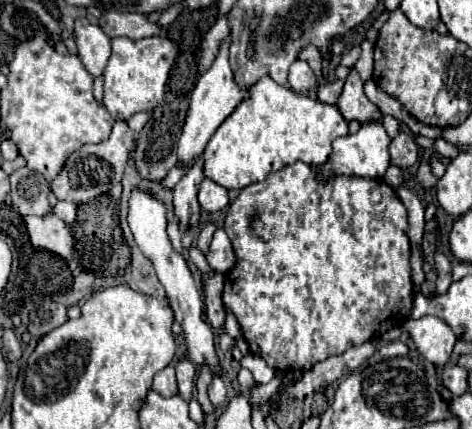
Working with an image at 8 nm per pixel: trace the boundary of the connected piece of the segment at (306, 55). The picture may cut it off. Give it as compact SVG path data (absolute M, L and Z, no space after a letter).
M306 45L306 47L298 53L298 59L306 61L306 63L314 69L314 73L320 75L320 69L322 69L322 55L320 55L320 51L318 51L314 45Z

